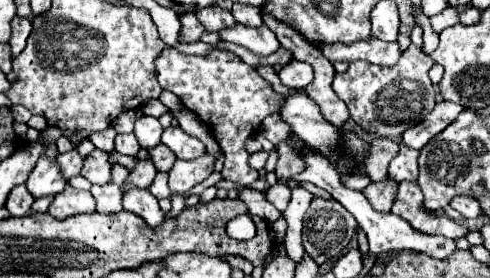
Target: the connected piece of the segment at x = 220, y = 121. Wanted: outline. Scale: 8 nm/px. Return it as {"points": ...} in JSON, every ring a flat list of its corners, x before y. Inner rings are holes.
{"points":[[164,48,160,56,154,60,156,80,162,90,170,90,176,94,184,108,194,112,202,124,210,128,216,142,224,148,224,168,222,176,226,180,250,186,258,180,258,172,248,166,248,152,244,150,244,142,258,132,262,120,282,108,282,96,276,94,254,68,246,66,234,52,228,50,210,50,202,56,182,54,176,48]]}

